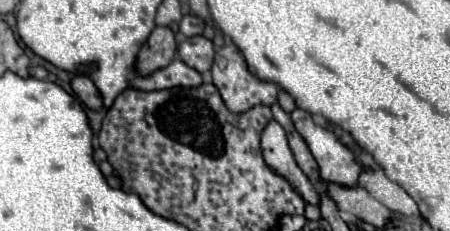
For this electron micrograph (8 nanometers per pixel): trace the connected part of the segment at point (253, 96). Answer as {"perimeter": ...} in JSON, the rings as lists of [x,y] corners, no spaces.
{"perimeter":[[[226,45],[216,53],[212,81],[232,113],[244,113],[254,105],[270,107],[278,101],[278,85],[254,77],[234,45]]]}

